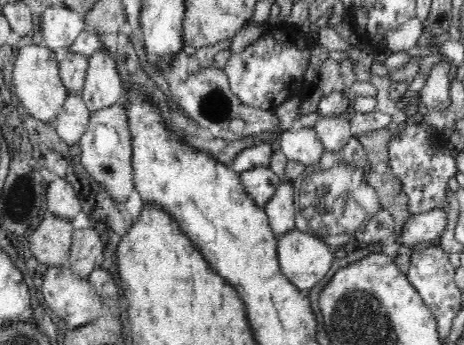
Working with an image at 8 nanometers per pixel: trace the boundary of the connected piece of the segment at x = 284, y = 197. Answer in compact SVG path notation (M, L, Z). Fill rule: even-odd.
M292 182L279 183L274 196L263 206L267 213L269 225L276 236L282 236L288 231L294 230L295 226L295 200L293 199Z

